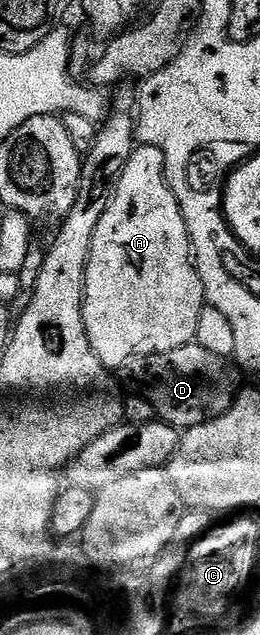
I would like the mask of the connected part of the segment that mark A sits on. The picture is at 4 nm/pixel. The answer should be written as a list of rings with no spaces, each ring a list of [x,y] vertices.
[[[139,144],[118,176],[110,203],[92,237],[82,297],[82,316],[88,341],[107,369],[121,369],[132,359],[163,355],[195,342],[196,324],[205,306],[206,294],[192,262],[186,222],[170,180],[166,178],[166,158],[159,147]]]

